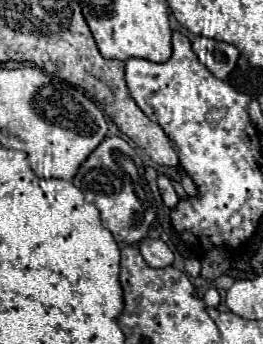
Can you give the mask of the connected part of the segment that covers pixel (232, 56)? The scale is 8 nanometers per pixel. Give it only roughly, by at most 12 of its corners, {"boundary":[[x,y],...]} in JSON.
{"boundary":[[208,37],[192,41],[194,53],[226,79],[238,61],[238,49]]}

